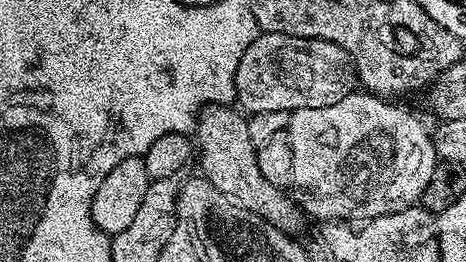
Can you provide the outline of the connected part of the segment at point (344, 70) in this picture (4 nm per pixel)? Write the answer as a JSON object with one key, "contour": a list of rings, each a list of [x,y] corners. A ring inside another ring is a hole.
{"contour":[[[262,32],[250,43],[235,74],[236,102],[251,115],[271,110],[293,112],[299,108],[328,108],[352,90],[354,77],[350,54],[328,39]]]}

